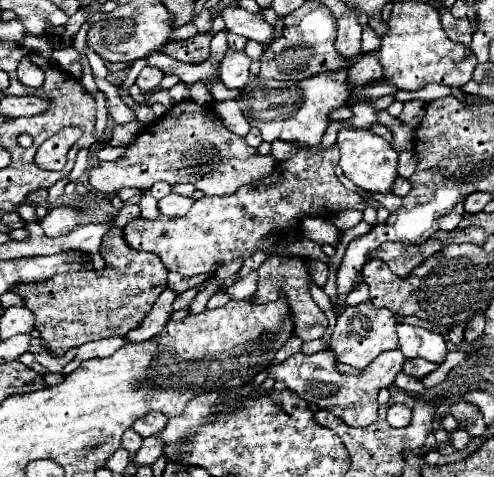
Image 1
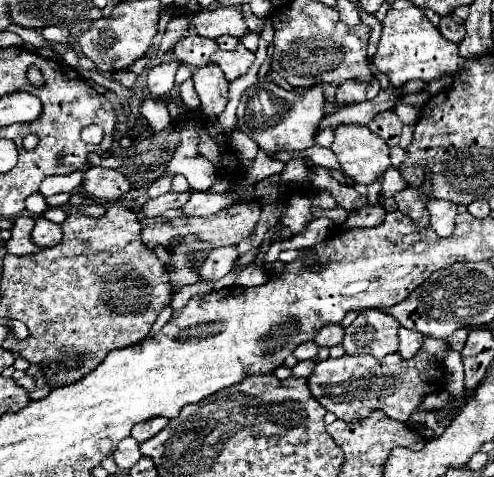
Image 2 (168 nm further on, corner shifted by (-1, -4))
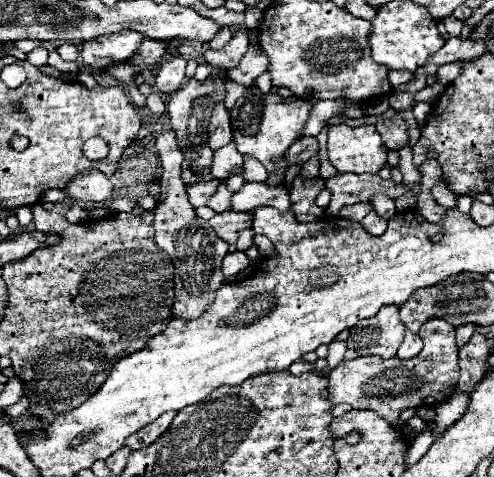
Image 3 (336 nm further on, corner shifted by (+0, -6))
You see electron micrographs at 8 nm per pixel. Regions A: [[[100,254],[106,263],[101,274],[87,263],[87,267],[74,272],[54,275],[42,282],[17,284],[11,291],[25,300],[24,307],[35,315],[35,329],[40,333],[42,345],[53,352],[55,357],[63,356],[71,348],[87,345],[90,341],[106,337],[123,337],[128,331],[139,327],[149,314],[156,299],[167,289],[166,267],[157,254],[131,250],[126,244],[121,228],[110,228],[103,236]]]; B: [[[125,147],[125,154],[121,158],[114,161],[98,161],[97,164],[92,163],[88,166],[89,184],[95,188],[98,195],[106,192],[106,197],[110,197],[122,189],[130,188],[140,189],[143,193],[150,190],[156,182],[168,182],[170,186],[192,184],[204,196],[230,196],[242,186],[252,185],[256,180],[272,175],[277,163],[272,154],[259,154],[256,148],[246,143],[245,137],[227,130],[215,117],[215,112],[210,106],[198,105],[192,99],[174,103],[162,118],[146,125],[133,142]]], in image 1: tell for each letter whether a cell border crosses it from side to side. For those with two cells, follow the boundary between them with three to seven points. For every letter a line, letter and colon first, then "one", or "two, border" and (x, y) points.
A: one
B: one

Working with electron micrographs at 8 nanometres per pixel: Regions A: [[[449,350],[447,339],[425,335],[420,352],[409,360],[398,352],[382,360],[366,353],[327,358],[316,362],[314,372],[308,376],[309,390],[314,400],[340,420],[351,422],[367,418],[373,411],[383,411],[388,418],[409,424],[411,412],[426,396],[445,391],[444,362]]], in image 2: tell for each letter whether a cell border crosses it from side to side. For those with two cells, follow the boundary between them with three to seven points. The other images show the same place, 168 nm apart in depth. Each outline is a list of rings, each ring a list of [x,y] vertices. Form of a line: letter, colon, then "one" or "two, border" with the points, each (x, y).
A: one

